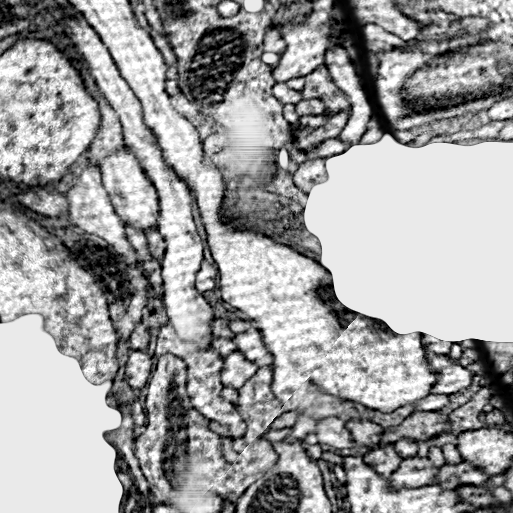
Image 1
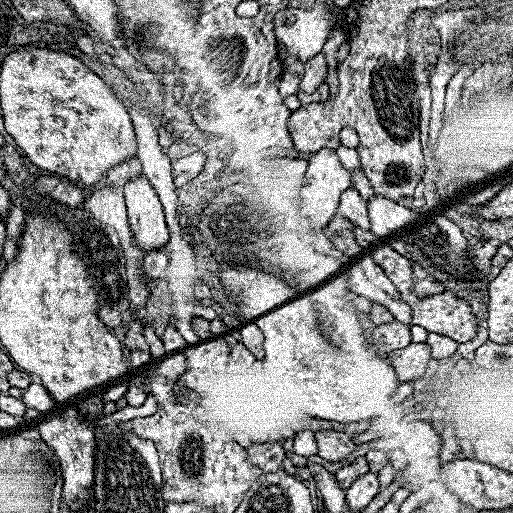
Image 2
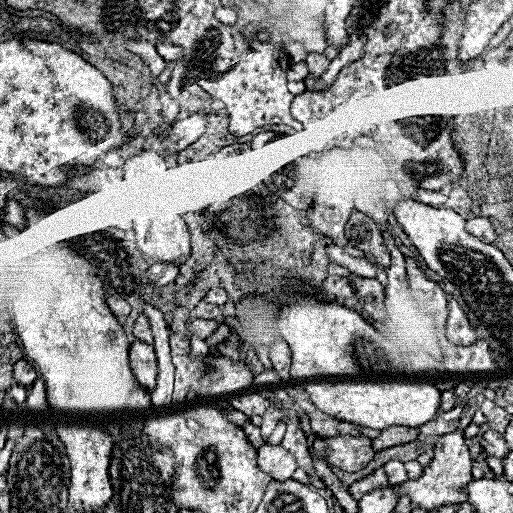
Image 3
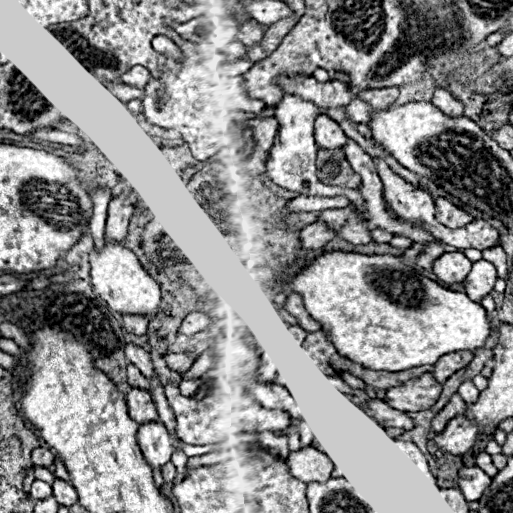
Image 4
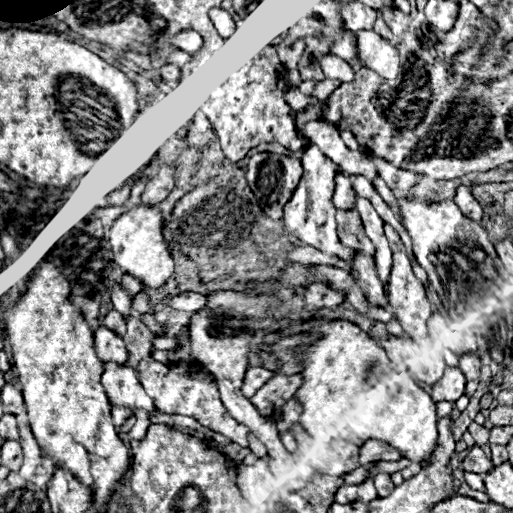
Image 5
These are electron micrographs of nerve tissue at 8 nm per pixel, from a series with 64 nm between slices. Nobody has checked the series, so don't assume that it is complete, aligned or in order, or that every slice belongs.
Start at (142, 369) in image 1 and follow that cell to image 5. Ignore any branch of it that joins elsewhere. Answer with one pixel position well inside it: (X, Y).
(109, 345)

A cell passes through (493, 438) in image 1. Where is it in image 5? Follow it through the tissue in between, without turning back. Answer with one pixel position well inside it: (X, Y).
(410, 505)

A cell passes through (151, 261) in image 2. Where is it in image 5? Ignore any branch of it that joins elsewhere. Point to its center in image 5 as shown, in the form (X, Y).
(132, 286)

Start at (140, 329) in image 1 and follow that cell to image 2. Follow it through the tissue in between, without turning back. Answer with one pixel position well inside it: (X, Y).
(135, 338)

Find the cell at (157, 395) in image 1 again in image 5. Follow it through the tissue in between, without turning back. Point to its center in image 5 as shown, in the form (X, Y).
(191, 495)

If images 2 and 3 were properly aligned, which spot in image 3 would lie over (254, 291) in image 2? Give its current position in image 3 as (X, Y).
(274, 290)

